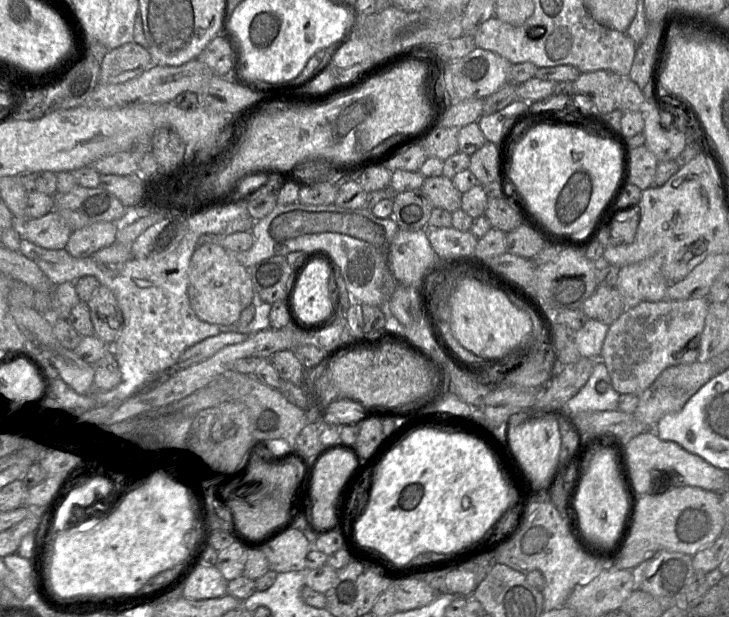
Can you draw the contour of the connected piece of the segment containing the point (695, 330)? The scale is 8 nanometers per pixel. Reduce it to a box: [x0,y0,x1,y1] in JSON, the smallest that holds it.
[599,298,709,395]

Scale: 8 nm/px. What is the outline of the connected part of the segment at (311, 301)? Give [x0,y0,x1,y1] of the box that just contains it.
[294,260,330,322]

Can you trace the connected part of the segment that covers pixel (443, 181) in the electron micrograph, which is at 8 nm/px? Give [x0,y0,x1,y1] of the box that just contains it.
[421,175,462,213]

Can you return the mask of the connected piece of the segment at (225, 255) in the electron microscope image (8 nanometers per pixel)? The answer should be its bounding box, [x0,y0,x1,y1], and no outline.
[188,244,253,326]

